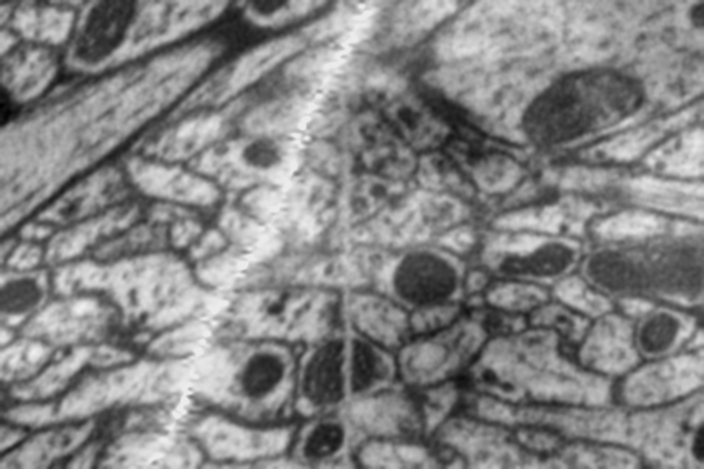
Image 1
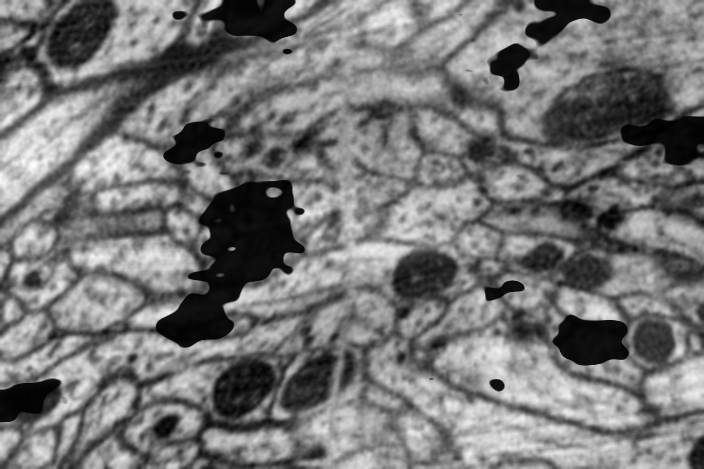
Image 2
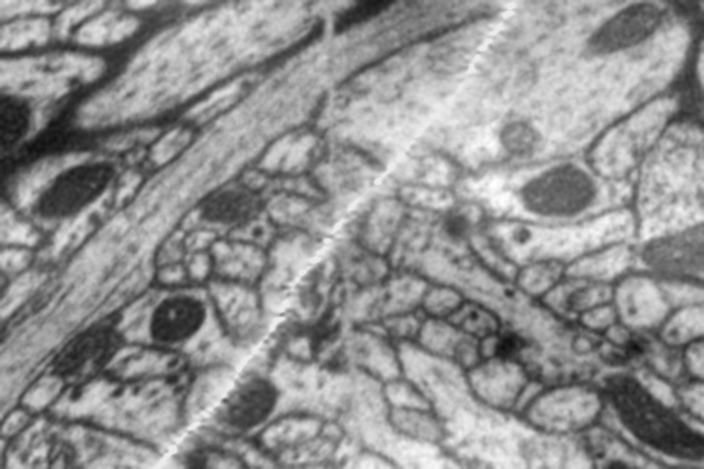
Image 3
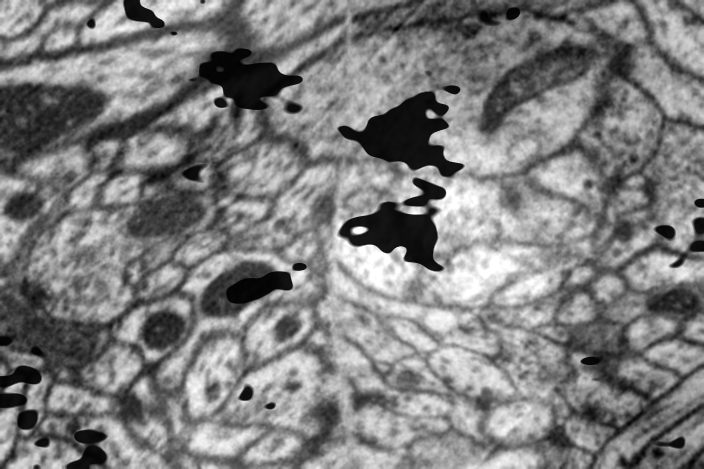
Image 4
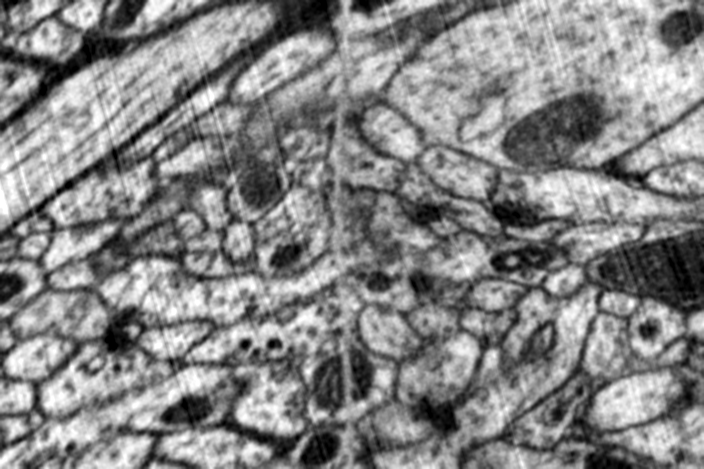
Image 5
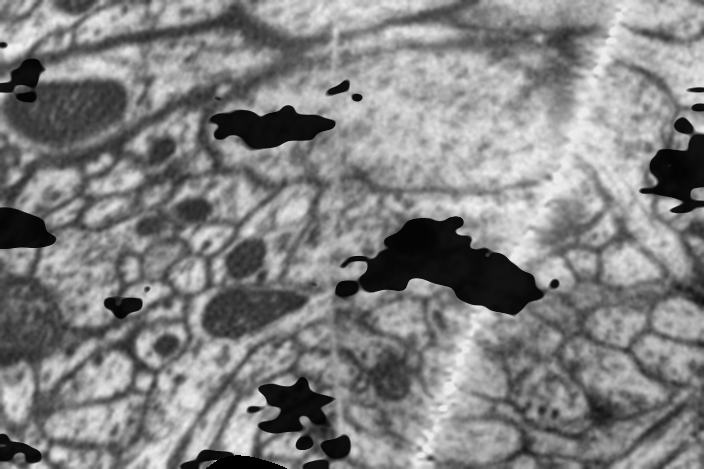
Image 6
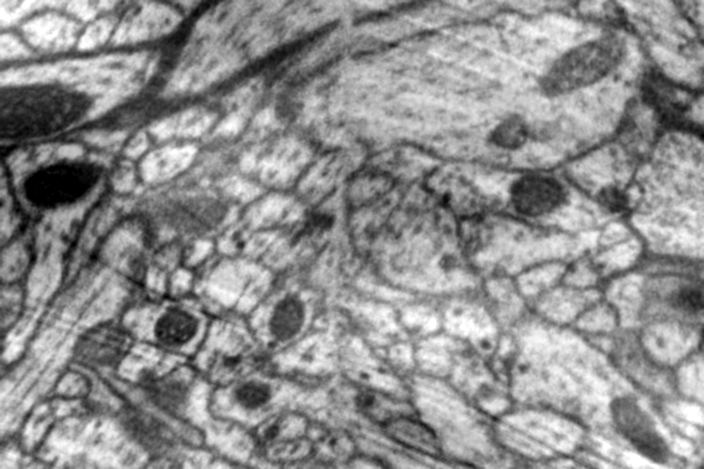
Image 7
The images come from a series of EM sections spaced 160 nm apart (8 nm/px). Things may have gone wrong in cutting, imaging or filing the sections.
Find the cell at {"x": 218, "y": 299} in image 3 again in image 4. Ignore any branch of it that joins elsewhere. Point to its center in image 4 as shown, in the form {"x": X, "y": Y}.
{"x": 211, "y": 379}

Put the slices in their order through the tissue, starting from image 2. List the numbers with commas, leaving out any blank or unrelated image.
2, 1, 5, 3, 7, 4, 6

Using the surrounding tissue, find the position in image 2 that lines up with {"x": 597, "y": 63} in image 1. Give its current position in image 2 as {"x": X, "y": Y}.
{"x": 603, "y": 72}

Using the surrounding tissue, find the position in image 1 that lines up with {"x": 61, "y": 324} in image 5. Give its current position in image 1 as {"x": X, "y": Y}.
{"x": 54, "y": 337}

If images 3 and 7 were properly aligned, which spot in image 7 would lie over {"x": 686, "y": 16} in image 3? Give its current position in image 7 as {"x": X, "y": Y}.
{"x": 668, "y": 41}

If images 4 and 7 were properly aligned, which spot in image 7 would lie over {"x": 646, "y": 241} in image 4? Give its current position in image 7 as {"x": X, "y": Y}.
{"x": 649, "y": 239}

